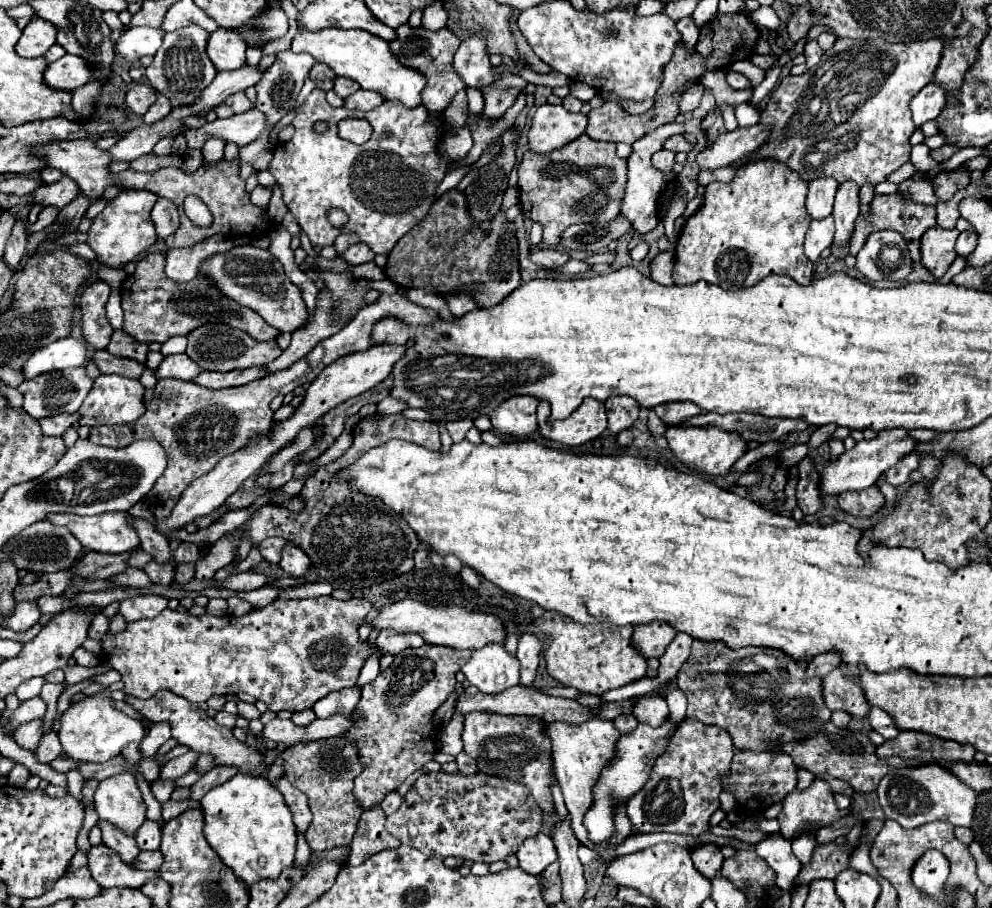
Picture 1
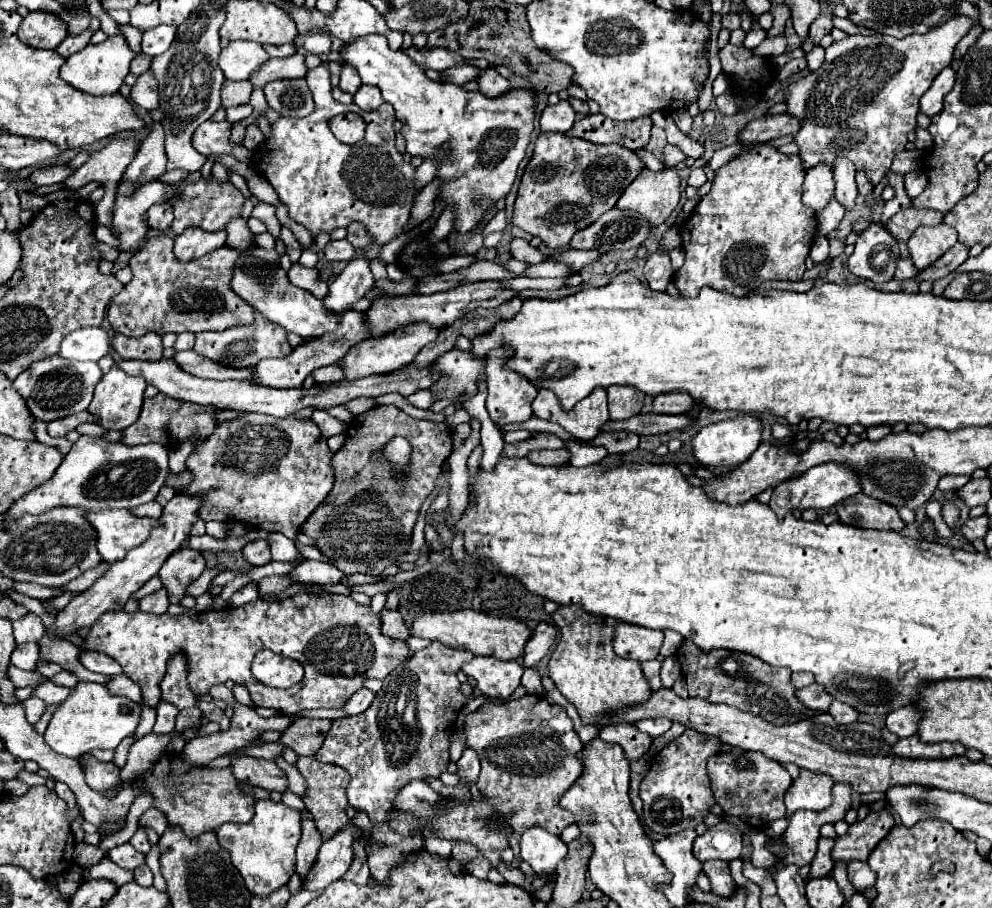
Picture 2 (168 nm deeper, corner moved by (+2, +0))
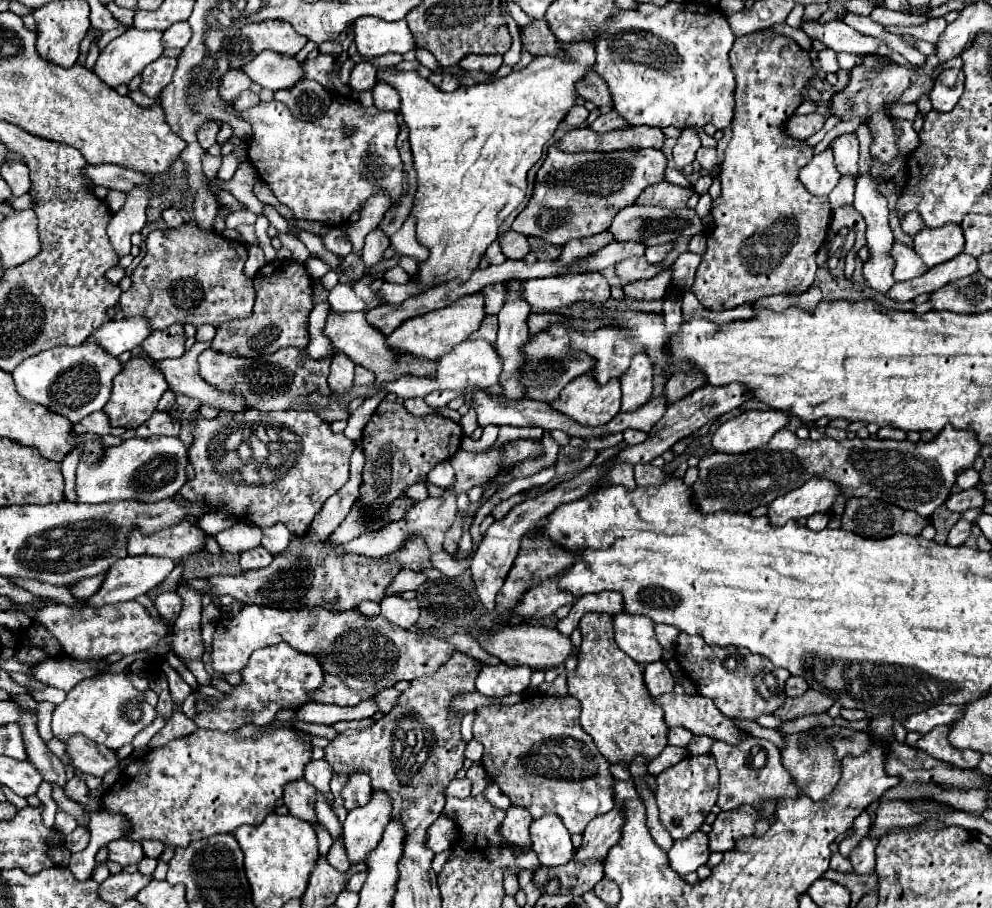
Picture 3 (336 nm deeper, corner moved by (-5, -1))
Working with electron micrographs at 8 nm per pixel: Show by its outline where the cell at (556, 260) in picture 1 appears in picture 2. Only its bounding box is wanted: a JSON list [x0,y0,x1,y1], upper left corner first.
[509,238,547,264]

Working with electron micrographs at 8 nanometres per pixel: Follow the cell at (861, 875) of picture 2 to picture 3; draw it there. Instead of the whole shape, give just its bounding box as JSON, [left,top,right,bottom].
[850,837,878,873]

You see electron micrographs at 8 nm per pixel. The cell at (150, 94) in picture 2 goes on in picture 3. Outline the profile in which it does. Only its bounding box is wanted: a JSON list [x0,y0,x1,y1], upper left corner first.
[140,57,176,99]

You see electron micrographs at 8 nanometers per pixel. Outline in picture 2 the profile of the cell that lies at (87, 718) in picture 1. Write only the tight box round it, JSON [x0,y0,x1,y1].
[43,682,141,758]

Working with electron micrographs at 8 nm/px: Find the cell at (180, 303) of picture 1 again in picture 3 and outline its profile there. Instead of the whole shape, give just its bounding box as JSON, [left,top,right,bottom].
[120,223,254,329]

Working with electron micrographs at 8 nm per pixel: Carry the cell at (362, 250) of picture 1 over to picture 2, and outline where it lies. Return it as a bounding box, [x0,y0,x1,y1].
[325,240,355,262]

